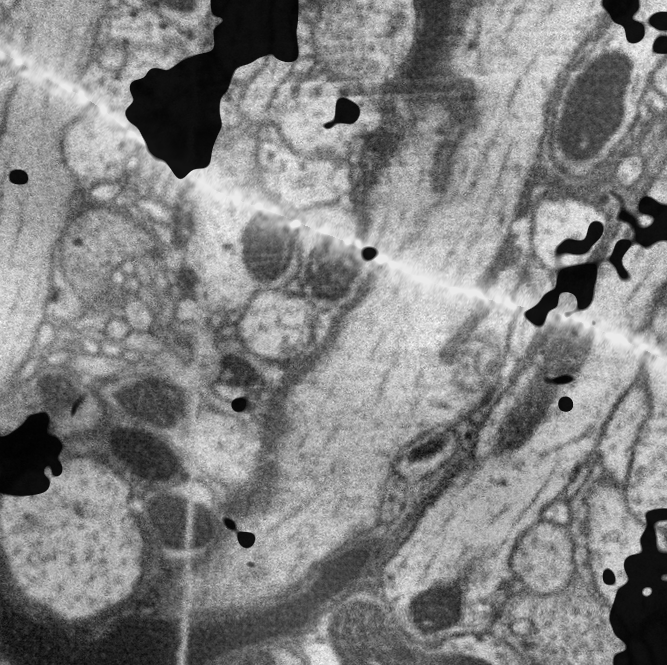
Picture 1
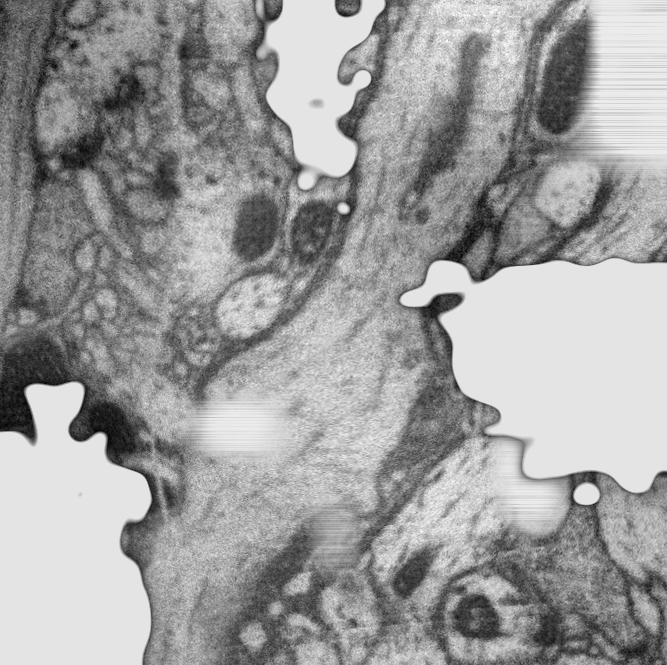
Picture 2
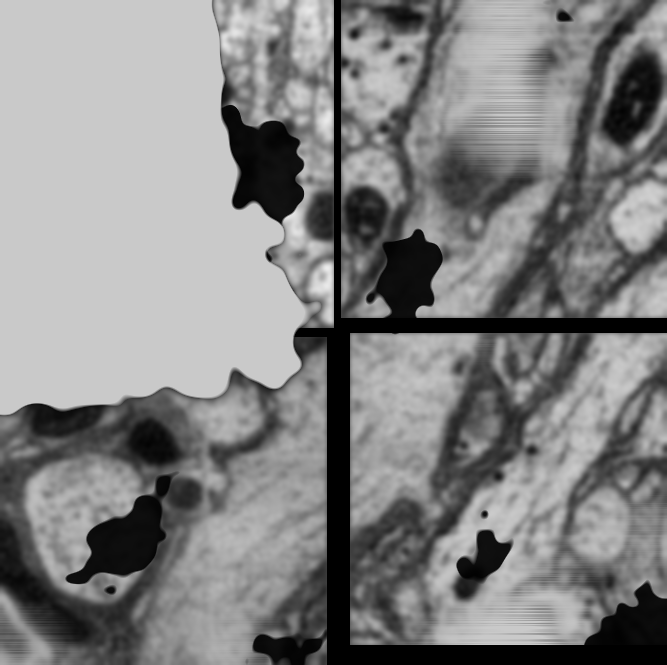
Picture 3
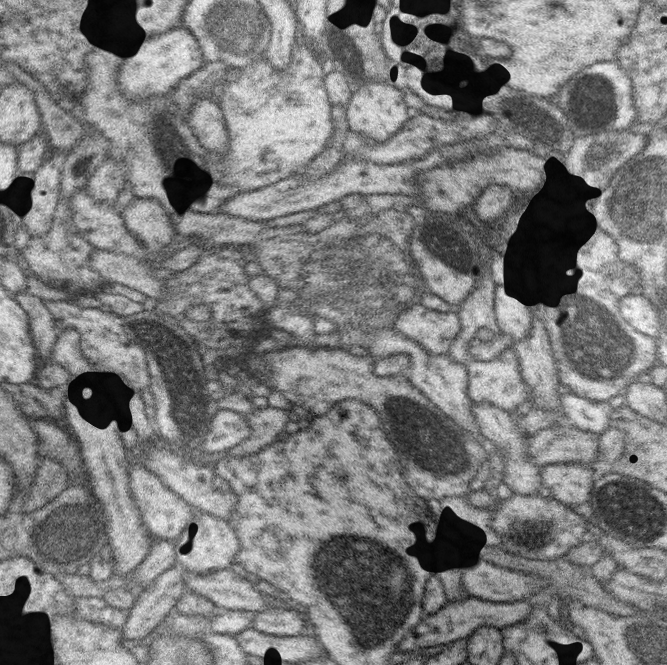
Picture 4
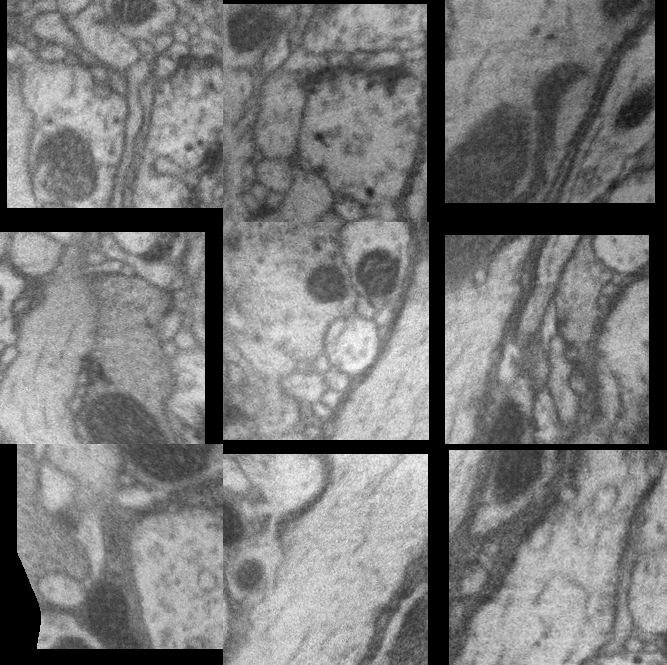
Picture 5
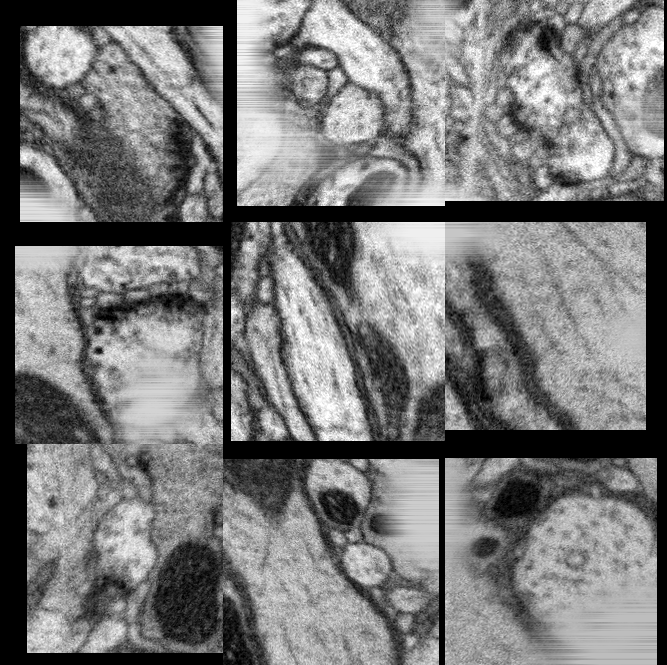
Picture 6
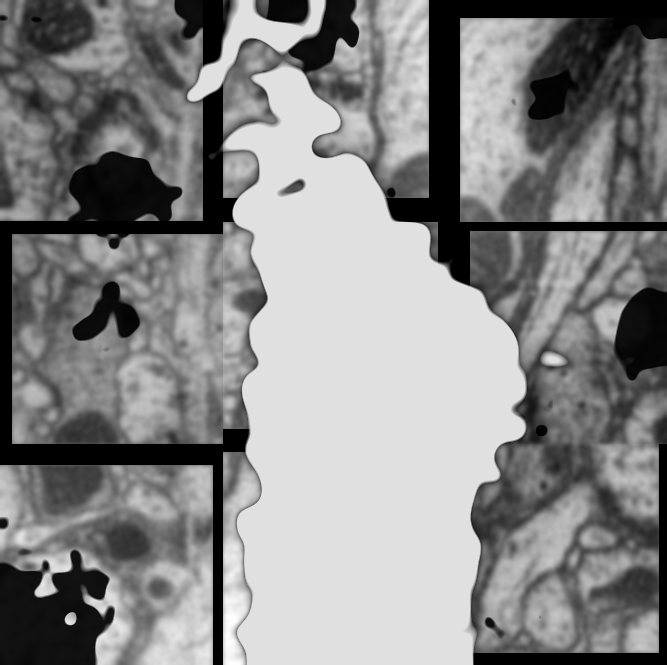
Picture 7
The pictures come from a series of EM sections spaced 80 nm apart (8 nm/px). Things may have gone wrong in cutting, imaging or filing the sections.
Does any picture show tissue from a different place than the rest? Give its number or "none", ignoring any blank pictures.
4

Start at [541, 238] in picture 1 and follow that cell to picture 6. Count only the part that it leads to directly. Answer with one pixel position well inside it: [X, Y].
[55, 53]

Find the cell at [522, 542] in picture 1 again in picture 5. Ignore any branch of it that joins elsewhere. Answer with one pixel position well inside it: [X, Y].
[660, 595]

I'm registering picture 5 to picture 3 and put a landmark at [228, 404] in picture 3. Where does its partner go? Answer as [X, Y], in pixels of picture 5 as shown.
[293, 472]

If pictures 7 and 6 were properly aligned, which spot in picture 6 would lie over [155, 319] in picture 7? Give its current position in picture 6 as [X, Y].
[115, 463]

